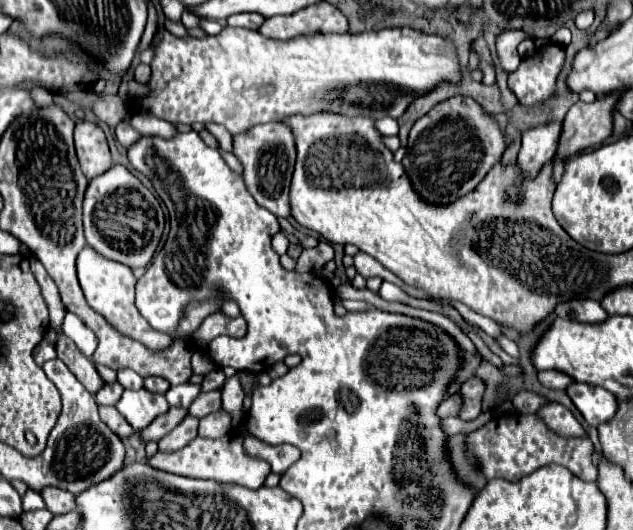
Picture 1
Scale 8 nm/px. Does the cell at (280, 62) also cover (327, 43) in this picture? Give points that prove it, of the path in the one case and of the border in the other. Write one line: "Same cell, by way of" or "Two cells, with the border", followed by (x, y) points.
Same cell, by way of (283, 56)

